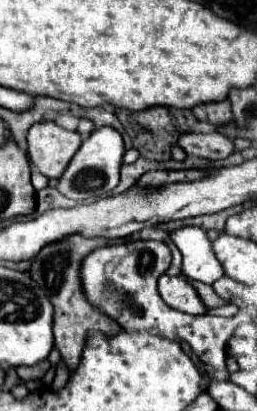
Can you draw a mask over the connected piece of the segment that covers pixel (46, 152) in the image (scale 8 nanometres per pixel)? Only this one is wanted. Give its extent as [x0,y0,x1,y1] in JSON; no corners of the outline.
[27,121,81,179]

